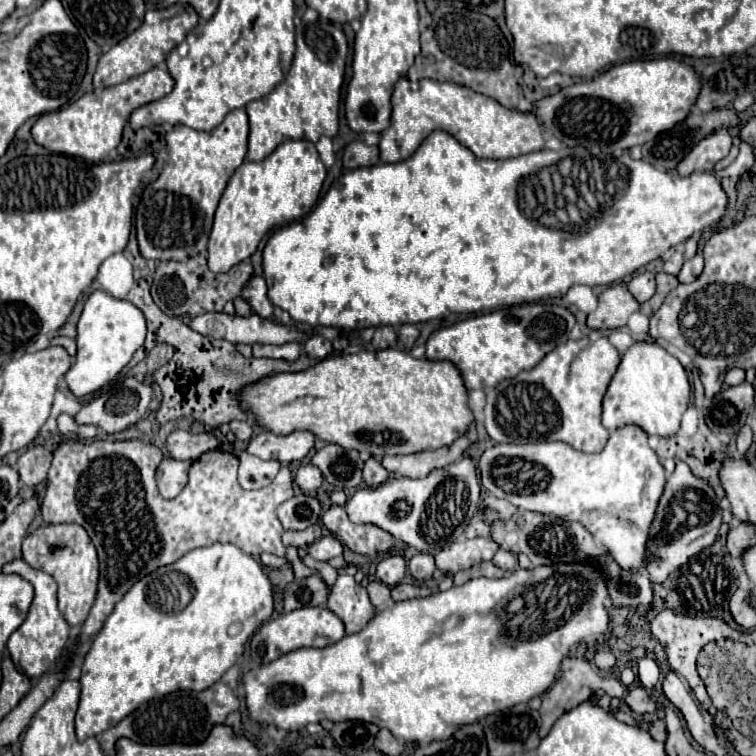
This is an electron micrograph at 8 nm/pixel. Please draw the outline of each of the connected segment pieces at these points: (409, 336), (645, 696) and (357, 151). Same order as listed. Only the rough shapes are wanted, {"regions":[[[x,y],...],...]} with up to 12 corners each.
{"regions":[[[403,324],[399,342],[407,350],[413,348],[419,338],[417,326]],[[633,686],[625,702],[635,714],[657,710],[651,694]],[[361,140],[345,146],[343,166],[375,166],[379,148]]]}

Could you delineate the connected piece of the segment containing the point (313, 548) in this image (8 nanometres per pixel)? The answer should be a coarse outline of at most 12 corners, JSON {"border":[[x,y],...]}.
{"border":[[323,536],[309,546],[315,560],[331,560],[343,552],[333,536]]}

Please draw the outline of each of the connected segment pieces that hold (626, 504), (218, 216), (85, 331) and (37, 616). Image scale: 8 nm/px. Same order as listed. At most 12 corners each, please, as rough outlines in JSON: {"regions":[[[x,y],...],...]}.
{"regions":[[[641,428],[599,454],[495,444],[481,484],[641,570],[665,470]],[[285,140],[233,172],[209,236],[229,272],[271,228],[301,220],[327,169],[315,144]],[[103,290],[87,298],[77,356],[77,398],[101,390],[143,346],[145,316]],[[23,560],[5,564],[35,590],[9,636],[11,660],[39,678],[69,644],[57,584]]]}

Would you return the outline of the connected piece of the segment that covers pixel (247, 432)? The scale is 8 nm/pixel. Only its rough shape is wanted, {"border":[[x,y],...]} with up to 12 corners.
{"border":[[231,422],[237,440],[247,442],[253,434],[249,422]]}

